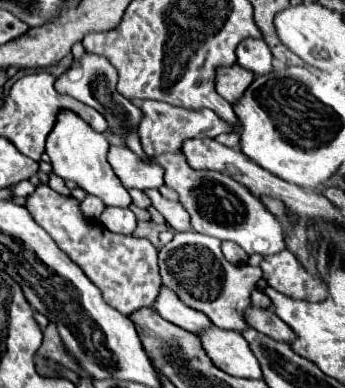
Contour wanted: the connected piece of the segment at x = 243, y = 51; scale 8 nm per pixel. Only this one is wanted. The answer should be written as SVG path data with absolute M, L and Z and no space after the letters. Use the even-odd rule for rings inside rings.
M244 39L236 49L238 65L252 71L254 75L266 75L274 71L272 67L272 51L262 39Z

